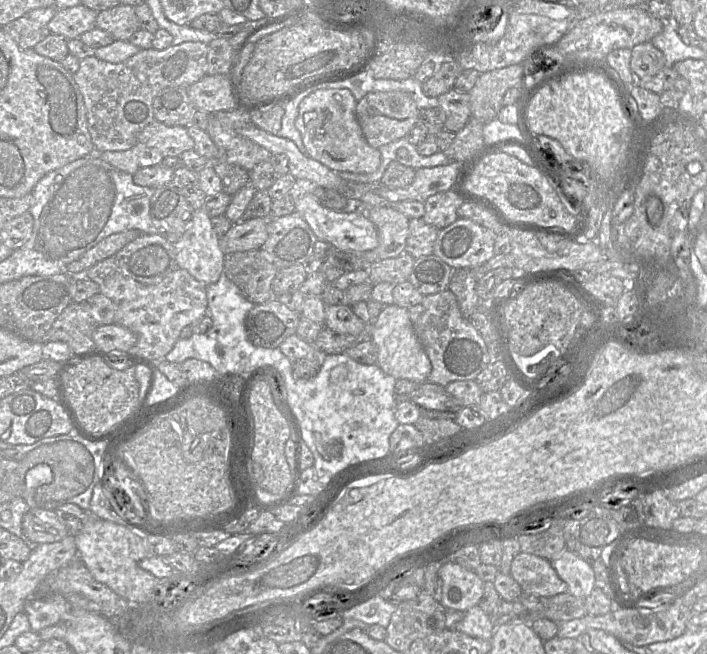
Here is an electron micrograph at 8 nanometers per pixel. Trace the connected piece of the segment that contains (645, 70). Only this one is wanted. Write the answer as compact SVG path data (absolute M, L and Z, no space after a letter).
M651 41L639 43L632 48L631 70L635 75L634 85L641 78L651 78L666 67L665 54Z

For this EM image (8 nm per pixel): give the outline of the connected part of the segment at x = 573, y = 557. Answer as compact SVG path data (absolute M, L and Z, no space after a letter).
M565 546L560 556L550 560L558 576L567 584L567 593L586 599L595 588L595 574L591 563Z

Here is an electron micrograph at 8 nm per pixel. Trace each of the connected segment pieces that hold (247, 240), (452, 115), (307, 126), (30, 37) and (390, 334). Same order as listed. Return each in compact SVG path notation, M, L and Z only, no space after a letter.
M253 218L233 224L232 228L219 238L223 253L260 249L268 238L268 219Z
M453 88L440 95L438 100L445 113L446 130L458 132L471 119L469 92L460 92Z
M340 88L340 89L318 89L311 93L309 96L304 98L300 105L299 105L299 111L298 116L295 121L295 126L298 129L298 131L301 134L303 144L307 150L307 154L314 160L324 164L331 170L335 172L353 172L353 173L372 173L376 171L382 161L382 156L378 148L372 147L366 140L362 128L357 120L356 116L356 99L354 98L353 94L349 89L346 88Z
M55 5L33 9L3 26L3 30L20 48L34 49L35 45L50 34L48 25L56 12Z
M394 303L384 306L371 325L371 340L377 347L377 365L385 374L419 384L428 379L432 369L431 362L414 331L407 308Z

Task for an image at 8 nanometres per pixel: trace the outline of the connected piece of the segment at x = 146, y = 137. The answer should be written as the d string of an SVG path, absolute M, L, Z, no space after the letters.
M156 120L139 133L137 141L158 149L163 157L180 156L183 152L194 149L195 145L187 127L167 126Z

